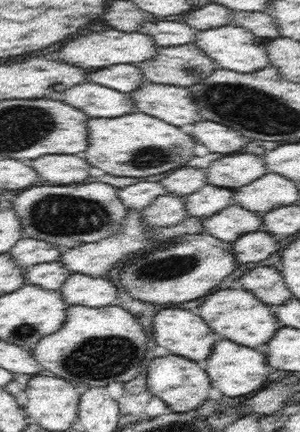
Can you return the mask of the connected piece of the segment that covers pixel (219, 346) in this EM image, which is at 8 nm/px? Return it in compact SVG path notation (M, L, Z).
M222 338L212 349L203 366L210 378L212 387L216 387L228 397L240 397L260 391L268 385L268 374L271 371L266 364L264 349L246 347L226 338Z

